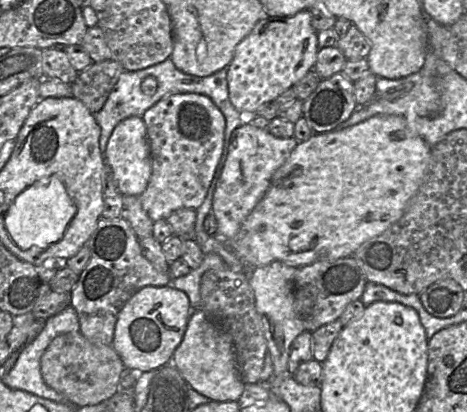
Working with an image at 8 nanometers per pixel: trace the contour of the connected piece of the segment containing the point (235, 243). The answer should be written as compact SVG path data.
M376 115L356 125L324 133L313 133L307 140L298 142L286 162L273 174L262 199L242 224L237 235L224 241L240 261L251 267L266 266L281 261L299 268L322 260L337 260L351 256L366 241L386 231L404 214L409 200L417 192L429 164L431 149L426 141L408 126L405 118L397 115Z

